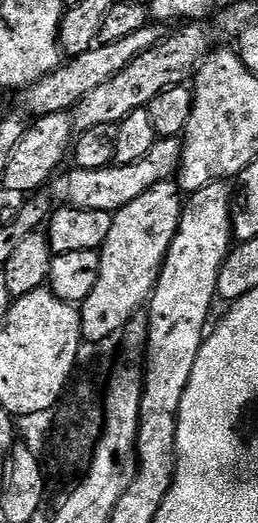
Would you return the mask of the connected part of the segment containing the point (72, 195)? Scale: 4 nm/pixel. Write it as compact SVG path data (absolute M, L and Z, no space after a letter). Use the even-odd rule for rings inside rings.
M164 137L155 140L153 149L141 161L133 161L127 165L118 165L109 169L79 169L71 168L67 177L57 178L58 186L54 193L59 197L59 202L71 205L77 209L91 209L114 213L124 208L132 199L144 195L156 183L169 181L177 174L178 165L182 161L182 142L177 137Z

